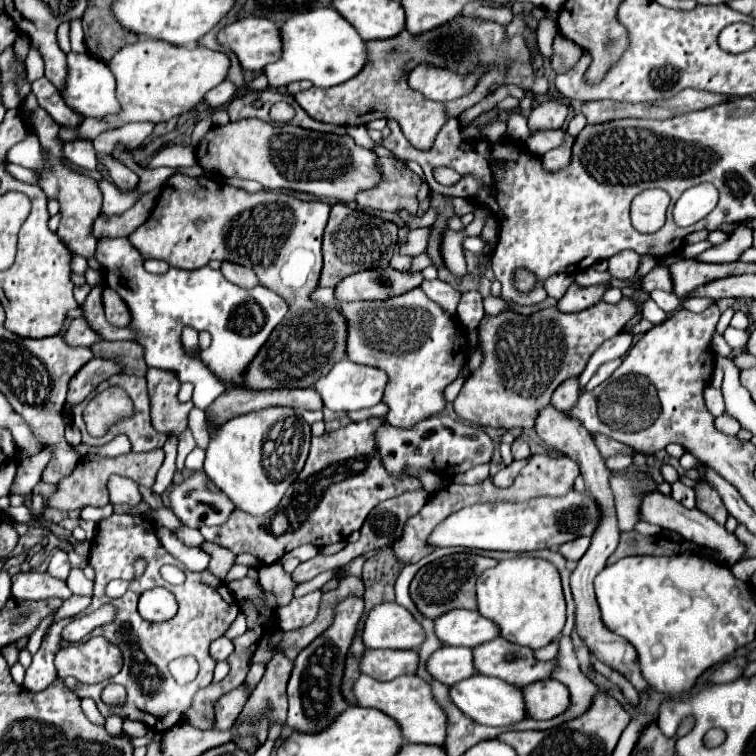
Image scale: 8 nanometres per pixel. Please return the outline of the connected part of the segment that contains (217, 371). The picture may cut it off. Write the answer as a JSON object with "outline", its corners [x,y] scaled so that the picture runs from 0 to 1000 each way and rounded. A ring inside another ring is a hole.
{"outline":[[[134,315],[123,339],[134,354],[144,381],[149,381],[173,413],[171,431],[179,439],[176,452],[192,463],[192,479],[200,487],[229,489],[237,505],[250,505],[245,492],[245,471],[239,437],[245,431],[274,437],[279,442],[279,458],[269,466],[274,487],[298,508],[321,508],[319,497],[353,452],[361,434],[380,415],[374,394],[353,381],[321,384],[300,373],[300,368],[276,352],[263,357],[224,354],[218,362],[200,362],[189,354],[189,339],[171,320],[171,315]],[[229,476],[229,479],[226,479]]]}

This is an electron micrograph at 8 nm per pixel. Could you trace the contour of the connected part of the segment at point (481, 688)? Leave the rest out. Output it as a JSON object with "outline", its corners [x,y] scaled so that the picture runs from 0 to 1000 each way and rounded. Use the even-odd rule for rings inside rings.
{"outline":[[[626,892],[620,899],[615,897],[607,905],[599,905],[594,910],[594,921],[597,921],[597,929],[615,947],[628,952],[631,958],[642,958],[642,960],[673,960],[673,958],[689,955],[694,950],[694,931],[692,931],[689,910],[668,905],[665,899],[657,899],[652,894]]]}

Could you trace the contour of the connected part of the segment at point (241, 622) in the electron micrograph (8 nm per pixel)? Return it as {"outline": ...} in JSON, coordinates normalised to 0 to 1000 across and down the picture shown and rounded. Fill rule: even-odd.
{"outline":[[[316,810],[316,815],[313,815],[313,820],[298,833],[298,841],[303,844],[303,847],[308,847],[308,844],[313,844],[313,841],[319,841],[319,839],[324,839],[324,833],[327,833],[327,823],[324,823],[324,812],[321,810]]]}

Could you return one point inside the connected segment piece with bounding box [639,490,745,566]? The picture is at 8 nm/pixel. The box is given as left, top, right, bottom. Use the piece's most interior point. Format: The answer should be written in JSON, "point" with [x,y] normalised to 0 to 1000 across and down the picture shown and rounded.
{"point":[915,694]}

